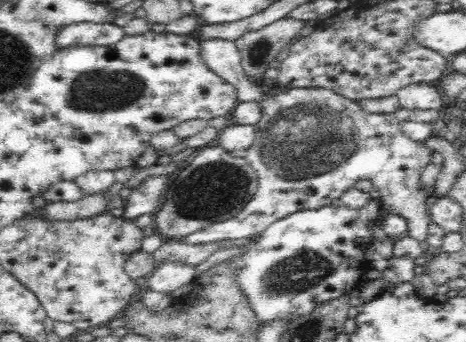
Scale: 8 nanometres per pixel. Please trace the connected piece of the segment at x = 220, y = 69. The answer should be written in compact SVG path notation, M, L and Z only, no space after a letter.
M201 40L201 59L226 83L237 89L238 102L258 102L265 98L265 86L256 87L249 81L241 64L241 53L234 41Z

